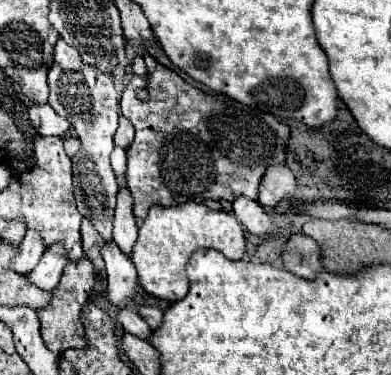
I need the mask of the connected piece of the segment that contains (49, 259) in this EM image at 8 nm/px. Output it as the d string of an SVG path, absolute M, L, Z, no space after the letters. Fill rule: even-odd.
M52 244L50 248L46 248L38 266L28 274L28 280L32 280L40 288L52 292L58 286L62 270L66 264L68 264L68 256L64 252L64 246Z

